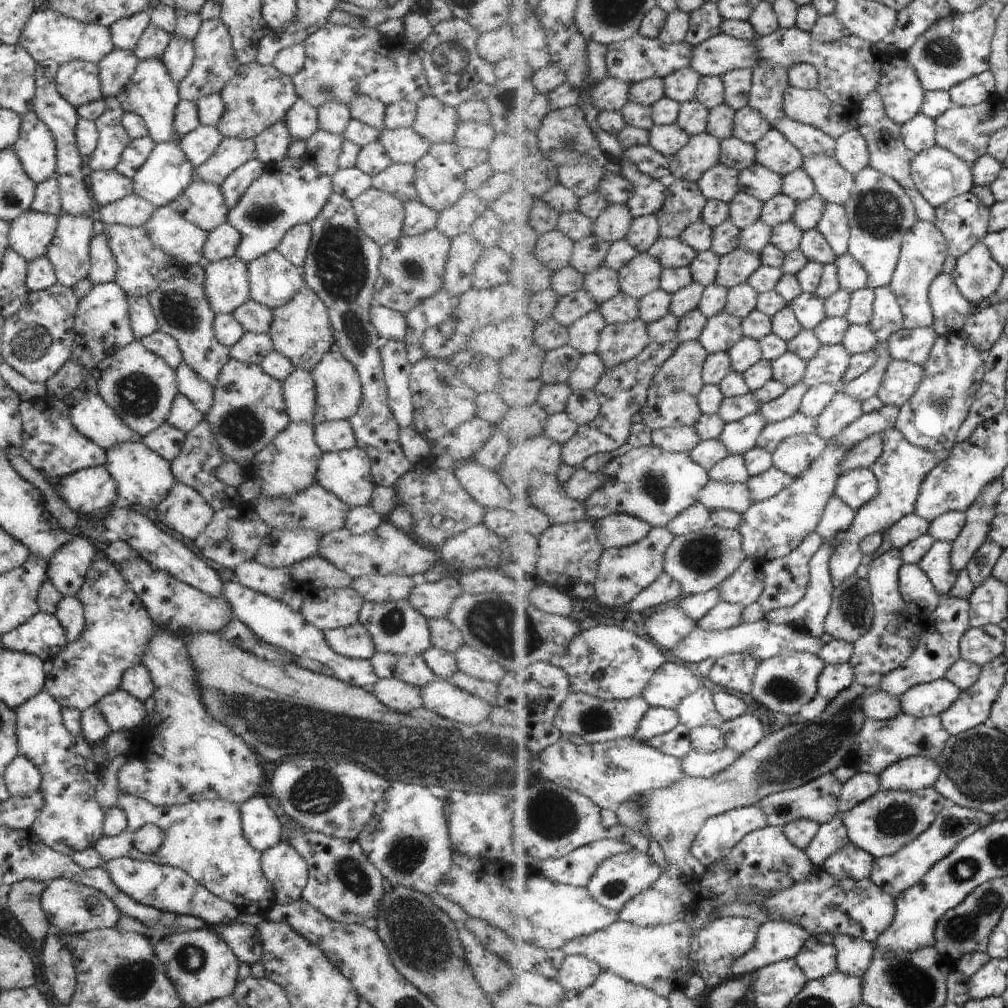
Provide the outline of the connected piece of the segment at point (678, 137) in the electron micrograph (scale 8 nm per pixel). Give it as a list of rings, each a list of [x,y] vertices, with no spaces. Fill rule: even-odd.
[[[676,123],[673,125],[654,125],[651,129],[651,145],[664,153],[670,161],[690,142],[691,134]]]

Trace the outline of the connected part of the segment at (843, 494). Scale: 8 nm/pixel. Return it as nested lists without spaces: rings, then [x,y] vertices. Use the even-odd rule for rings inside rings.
[[[871,468],[844,473],[837,486],[837,495],[857,511],[878,498],[880,493],[879,478]]]

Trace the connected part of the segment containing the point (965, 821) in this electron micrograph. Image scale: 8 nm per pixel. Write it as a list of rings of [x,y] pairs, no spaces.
[[[950,804],[941,812],[941,816],[924,834],[916,841],[906,845],[900,853],[878,857],[875,860],[871,878],[878,886],[887,890],[898,898],[902,893],[918,883],[936,866],[942,859],[949,857],[967,838],[973,836],[979,830],[985,829],[994,822],[992,813],[978,809],[969,809],[958,804]]]

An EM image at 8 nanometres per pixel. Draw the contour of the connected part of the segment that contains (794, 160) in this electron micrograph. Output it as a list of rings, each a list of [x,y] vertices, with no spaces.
[[[773,128],[756,146],[756,163],[783,177],[805,166],[802,151],[778,128]]]

